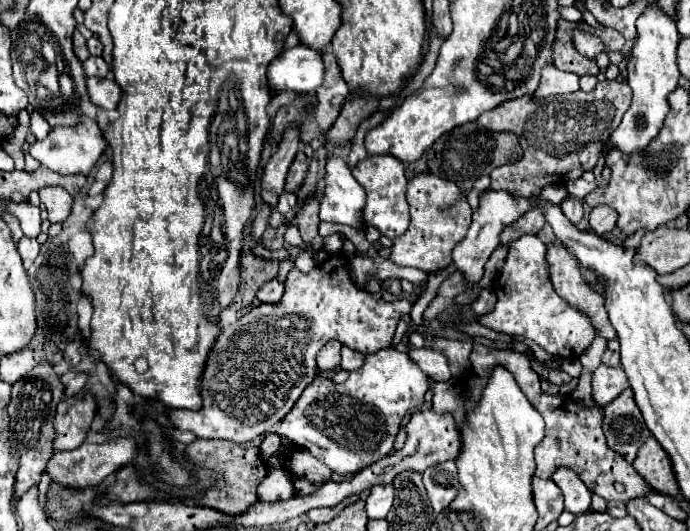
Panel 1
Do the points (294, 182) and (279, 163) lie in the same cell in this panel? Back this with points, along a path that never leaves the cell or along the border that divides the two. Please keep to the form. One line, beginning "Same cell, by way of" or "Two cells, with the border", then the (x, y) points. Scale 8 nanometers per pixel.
Two cells, with the border (286, 190), (285, 183), (288, 170), (291, 168), (292, 162), (294, 161), (296, 154), (301, 149)

